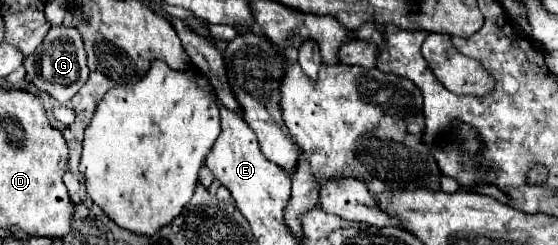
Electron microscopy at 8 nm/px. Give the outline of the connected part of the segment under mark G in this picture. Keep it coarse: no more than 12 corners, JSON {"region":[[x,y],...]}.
{"region":[[51,27],[25,57],[37,89],[67,103],[89,75],[75,27]]}

